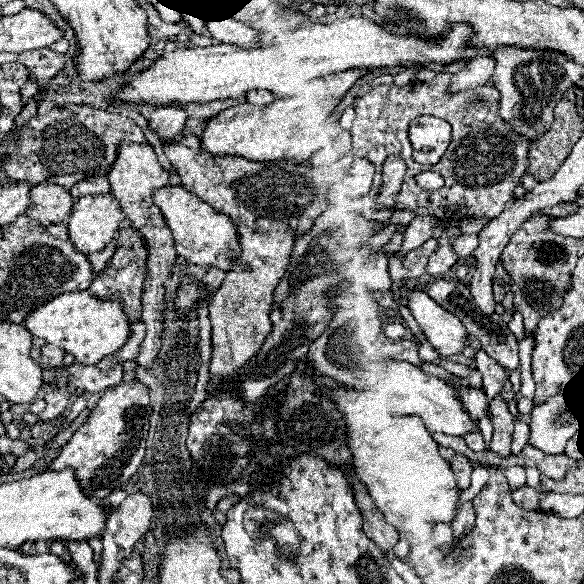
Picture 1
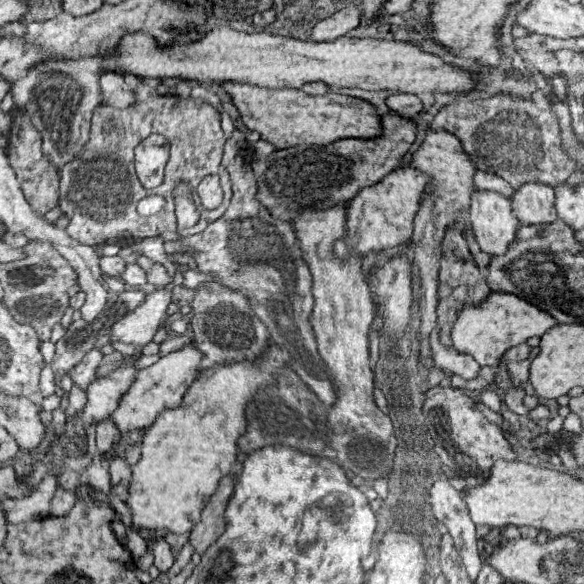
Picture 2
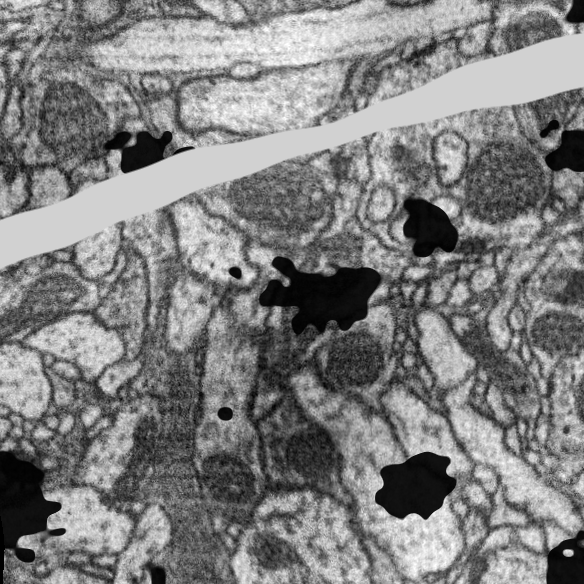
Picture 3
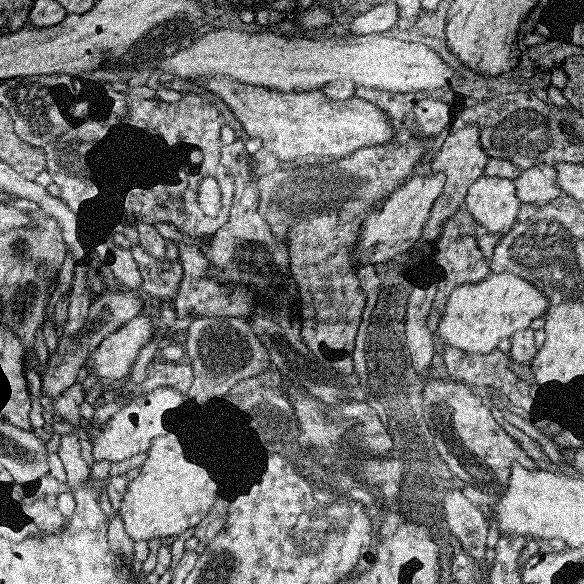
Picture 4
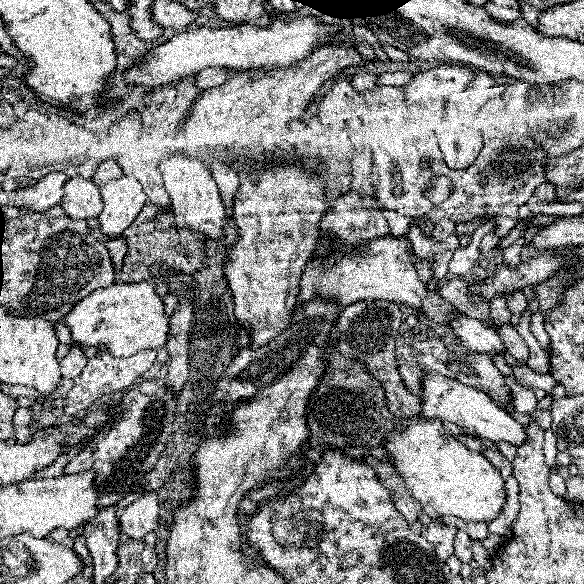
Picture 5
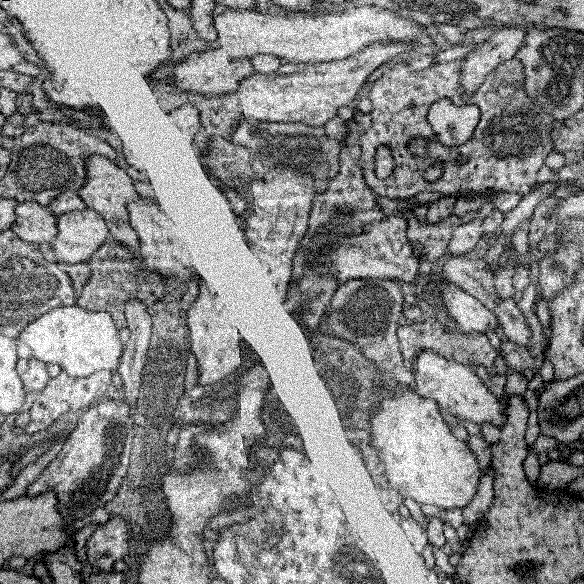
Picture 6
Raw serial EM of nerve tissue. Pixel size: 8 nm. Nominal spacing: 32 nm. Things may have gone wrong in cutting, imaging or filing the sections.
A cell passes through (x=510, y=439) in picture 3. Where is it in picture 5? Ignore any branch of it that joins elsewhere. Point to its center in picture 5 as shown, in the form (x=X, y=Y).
(x=562, y=554)

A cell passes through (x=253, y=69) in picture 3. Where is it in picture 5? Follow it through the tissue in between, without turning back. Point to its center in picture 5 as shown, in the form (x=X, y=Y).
(x=207, y=79)

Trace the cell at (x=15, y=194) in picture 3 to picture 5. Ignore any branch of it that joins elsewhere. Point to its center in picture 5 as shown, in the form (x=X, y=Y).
(x=49, y=193)

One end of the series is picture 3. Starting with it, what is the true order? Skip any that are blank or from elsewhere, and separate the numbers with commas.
3, 2, 1, 4, 6, 5

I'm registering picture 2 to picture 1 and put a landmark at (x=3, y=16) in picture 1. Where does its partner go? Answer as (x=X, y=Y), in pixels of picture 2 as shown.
(x=581, y=3)

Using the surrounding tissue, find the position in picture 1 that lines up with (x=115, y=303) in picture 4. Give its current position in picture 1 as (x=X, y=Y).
(x=448, y=289)

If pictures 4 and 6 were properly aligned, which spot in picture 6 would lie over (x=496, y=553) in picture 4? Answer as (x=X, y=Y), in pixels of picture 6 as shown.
(x=77, y=574)

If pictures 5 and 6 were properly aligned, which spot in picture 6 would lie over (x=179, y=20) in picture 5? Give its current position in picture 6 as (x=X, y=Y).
(x=232, y=0)

